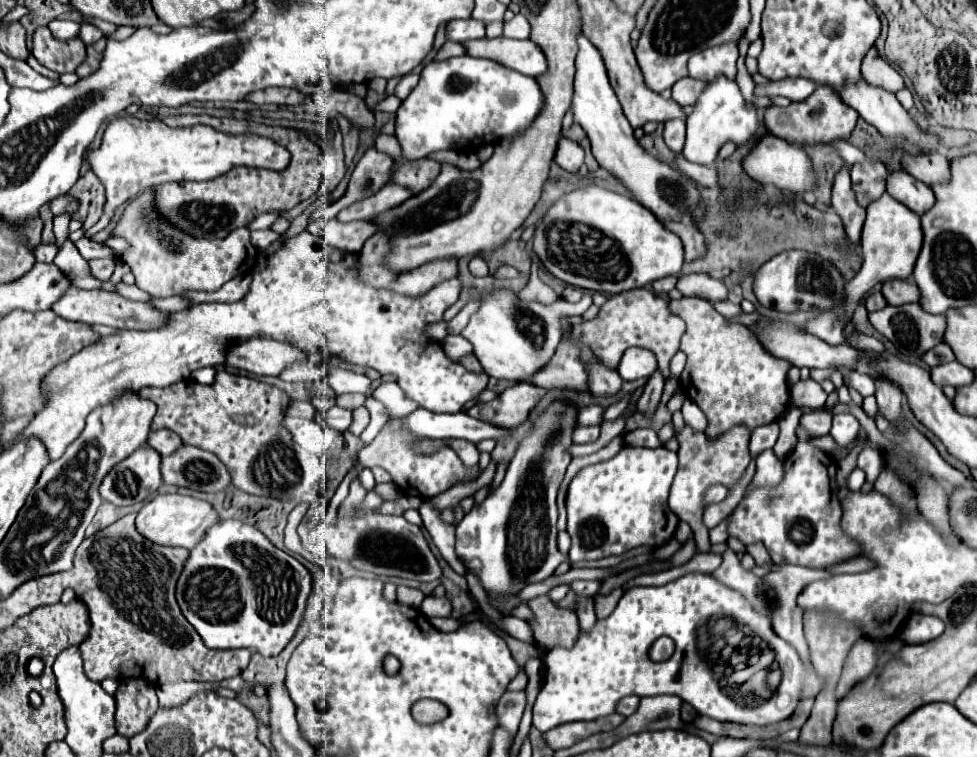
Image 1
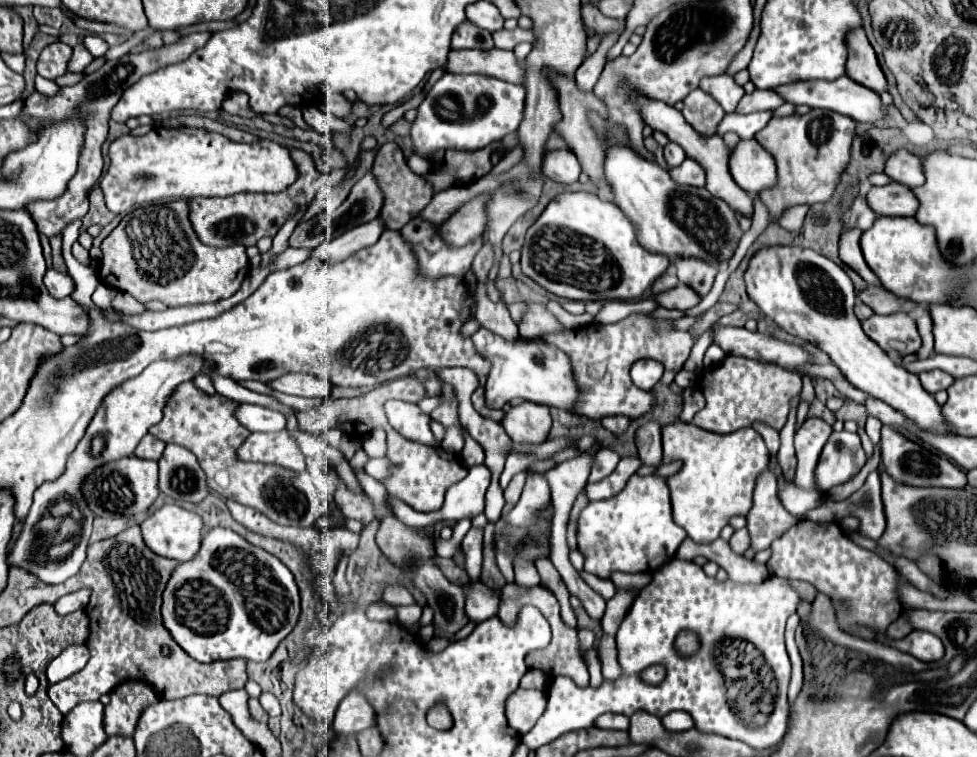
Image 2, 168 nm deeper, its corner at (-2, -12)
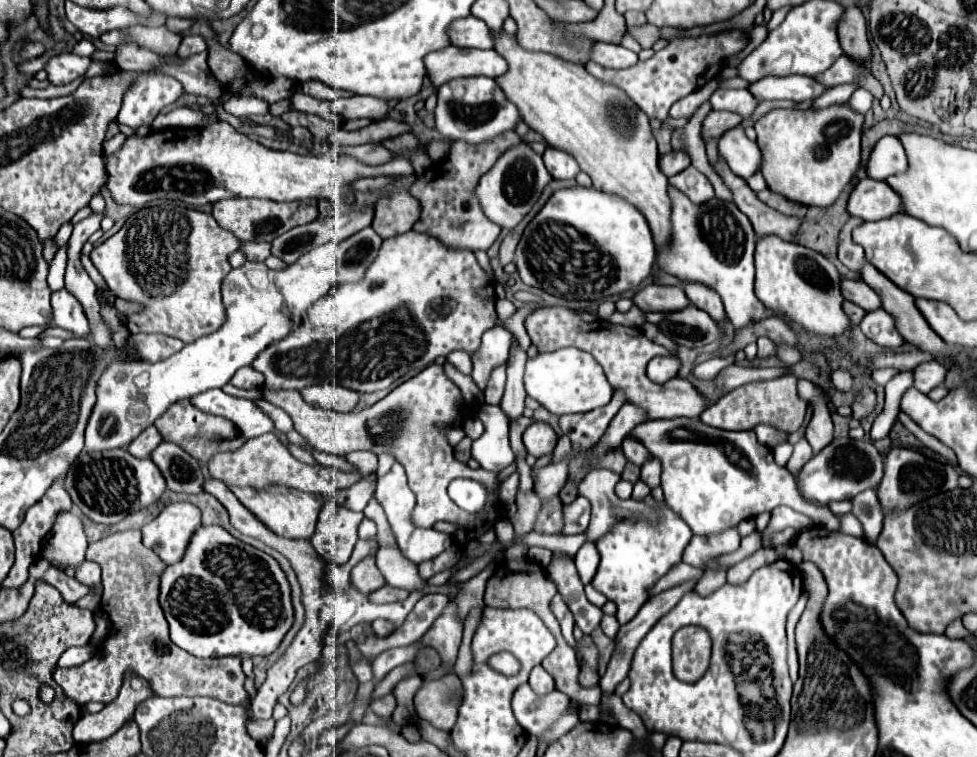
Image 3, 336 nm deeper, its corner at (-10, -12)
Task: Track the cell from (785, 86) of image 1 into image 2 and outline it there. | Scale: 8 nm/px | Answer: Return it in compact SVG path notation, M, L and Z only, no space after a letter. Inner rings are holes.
M756 89L750 95L744 95L738 103L738 113L754 113L754 111L774 111L780 105L784 105L786 99L780 97L776 91L762 91Z

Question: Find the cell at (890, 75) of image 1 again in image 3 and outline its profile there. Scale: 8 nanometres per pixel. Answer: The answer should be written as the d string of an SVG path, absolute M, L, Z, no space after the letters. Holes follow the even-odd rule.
M848 5L838 21L838 37L842 51L860 63L870 63L870 43L866 35L866 21L856 5Z

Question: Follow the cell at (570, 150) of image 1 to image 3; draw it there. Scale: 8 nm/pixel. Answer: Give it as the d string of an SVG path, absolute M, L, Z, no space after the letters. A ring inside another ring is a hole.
M546 147L544 165L554 179L574 179L576 173L580 171L576 159L570 153L554 149L554 147Z

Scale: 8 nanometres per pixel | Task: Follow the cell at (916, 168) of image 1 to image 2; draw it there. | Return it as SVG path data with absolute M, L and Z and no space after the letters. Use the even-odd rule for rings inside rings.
M900 149L896 151L888 161L886 161L886 171L888 177L892 177L894 181L908 185L910 189L920 187L926 177L924 177L924 167L922 167L922 159Z

